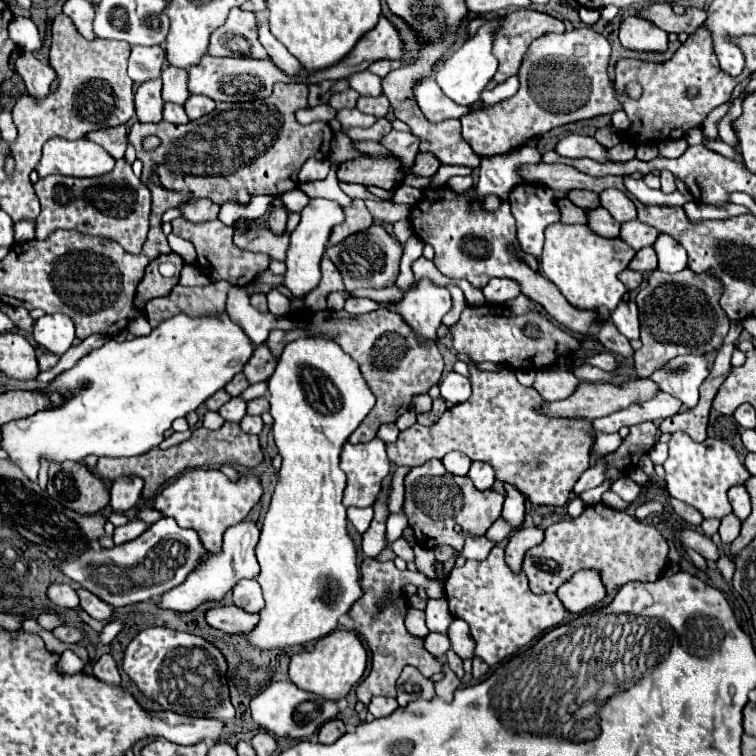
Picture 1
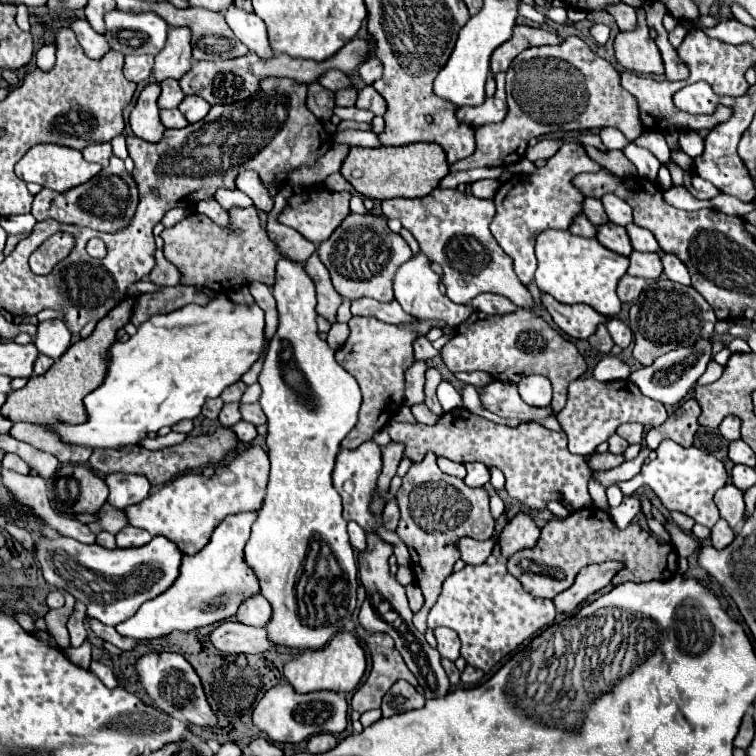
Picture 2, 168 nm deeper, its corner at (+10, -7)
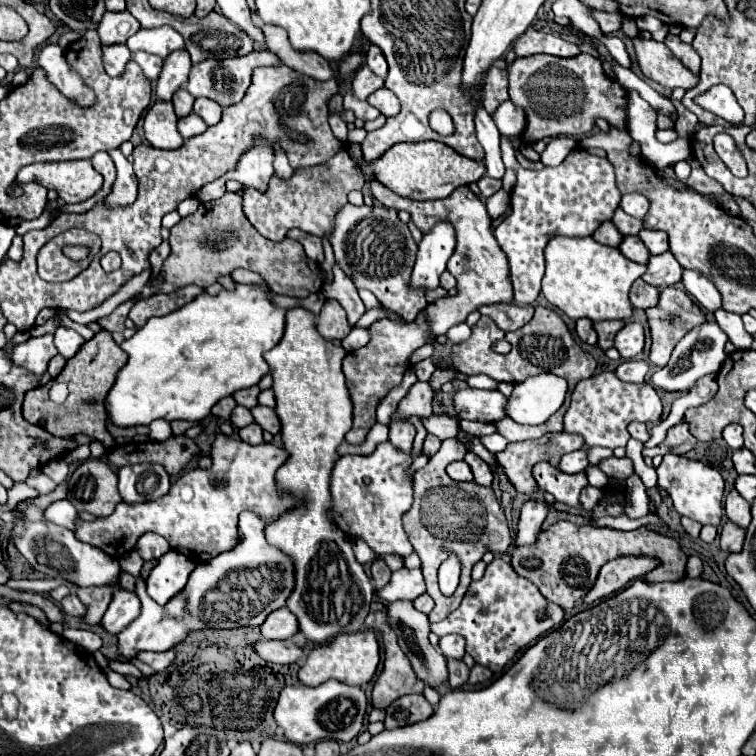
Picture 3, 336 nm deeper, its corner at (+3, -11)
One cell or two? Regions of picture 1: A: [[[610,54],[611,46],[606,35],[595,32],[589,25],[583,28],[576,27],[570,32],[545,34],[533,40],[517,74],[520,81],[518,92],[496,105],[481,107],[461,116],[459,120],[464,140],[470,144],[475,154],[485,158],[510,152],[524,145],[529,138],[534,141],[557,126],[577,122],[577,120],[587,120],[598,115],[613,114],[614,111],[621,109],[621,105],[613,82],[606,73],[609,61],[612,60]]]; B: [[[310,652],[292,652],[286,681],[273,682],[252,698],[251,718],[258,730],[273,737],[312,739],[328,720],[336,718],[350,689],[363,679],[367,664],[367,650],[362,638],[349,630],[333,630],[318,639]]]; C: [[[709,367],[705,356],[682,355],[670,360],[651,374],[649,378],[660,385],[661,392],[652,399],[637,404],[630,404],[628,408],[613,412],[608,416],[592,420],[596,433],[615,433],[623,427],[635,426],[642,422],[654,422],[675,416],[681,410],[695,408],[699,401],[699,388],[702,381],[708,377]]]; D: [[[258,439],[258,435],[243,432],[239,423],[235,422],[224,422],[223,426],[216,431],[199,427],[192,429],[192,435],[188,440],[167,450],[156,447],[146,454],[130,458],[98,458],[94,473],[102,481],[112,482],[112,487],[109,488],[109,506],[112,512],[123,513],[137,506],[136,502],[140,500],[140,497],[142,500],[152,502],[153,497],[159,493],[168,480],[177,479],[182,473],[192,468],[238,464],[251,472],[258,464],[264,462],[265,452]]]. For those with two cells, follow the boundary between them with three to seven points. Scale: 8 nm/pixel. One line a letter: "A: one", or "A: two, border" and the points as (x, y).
A: one
B: two, border (288, 680), (305, 691), (310, 691), (339, 703)
C: two, border (661, 391), (663, 390), (674, 395), (684, 408)
D: two, border (113, 483), (122, 475), (137, 475), (142, 480), (141, 496)

